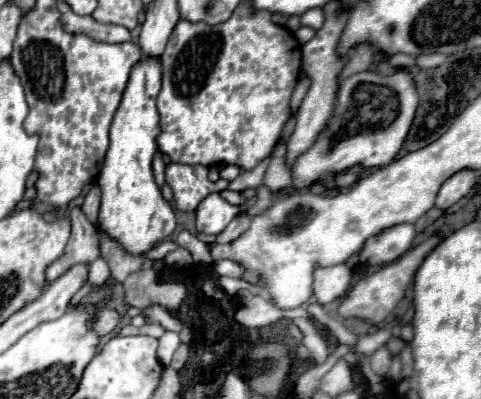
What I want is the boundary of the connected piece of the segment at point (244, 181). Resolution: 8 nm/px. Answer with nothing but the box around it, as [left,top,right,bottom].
[228,156,272,192]

